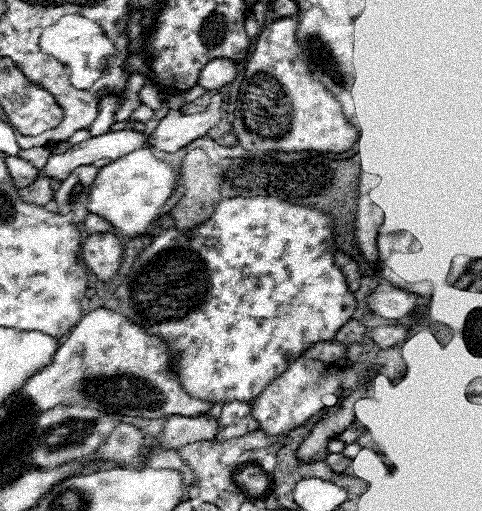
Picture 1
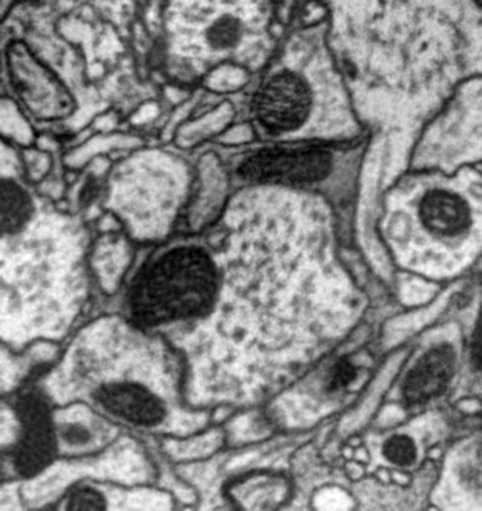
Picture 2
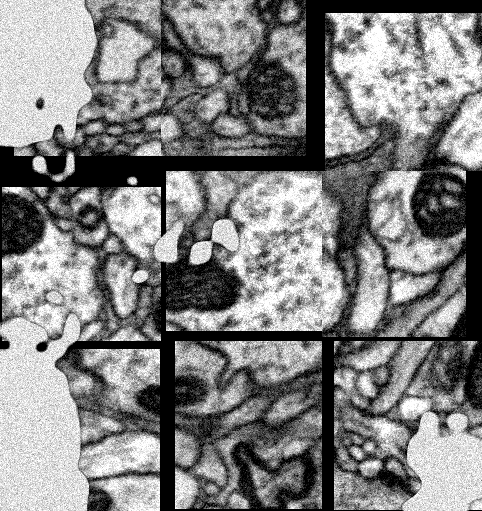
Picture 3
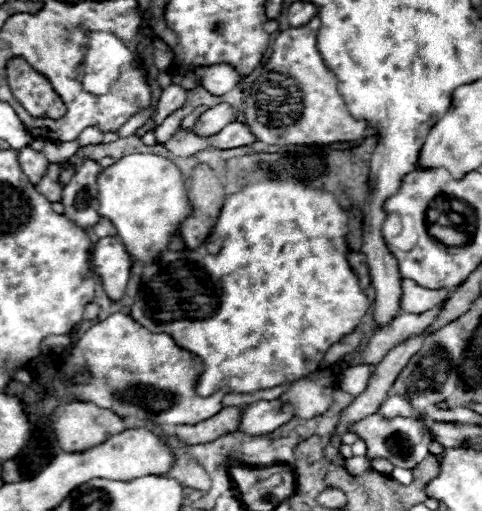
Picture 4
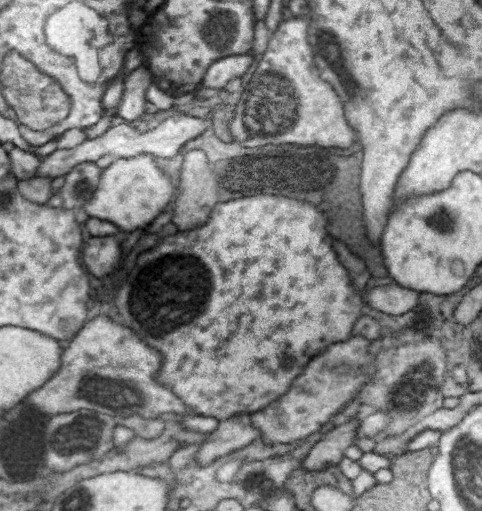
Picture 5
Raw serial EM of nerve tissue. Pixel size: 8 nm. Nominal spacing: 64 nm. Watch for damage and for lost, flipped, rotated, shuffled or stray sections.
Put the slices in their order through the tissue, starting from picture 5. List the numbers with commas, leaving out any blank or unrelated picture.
5, 1, 2, 4, 3

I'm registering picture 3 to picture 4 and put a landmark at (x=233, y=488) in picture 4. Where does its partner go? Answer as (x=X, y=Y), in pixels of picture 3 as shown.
(x=244, y=483)

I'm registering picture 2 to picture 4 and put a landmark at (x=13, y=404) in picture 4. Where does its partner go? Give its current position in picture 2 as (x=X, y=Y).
(x=11, y=403)

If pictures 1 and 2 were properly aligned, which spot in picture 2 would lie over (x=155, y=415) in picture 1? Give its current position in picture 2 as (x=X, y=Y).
(x=147, y=430)

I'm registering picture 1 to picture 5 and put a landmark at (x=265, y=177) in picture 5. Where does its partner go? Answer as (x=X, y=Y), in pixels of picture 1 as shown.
(x=264, y=183)

